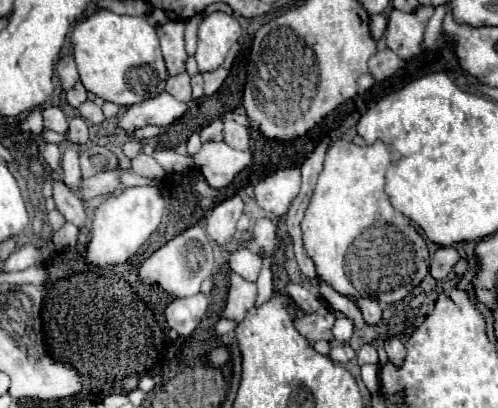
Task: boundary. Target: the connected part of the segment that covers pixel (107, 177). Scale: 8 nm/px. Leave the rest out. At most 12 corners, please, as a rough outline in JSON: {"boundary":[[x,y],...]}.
{"boundary":[[103,170],[83,180],[79,198],[111,194],[121,184],[119,170]]}

